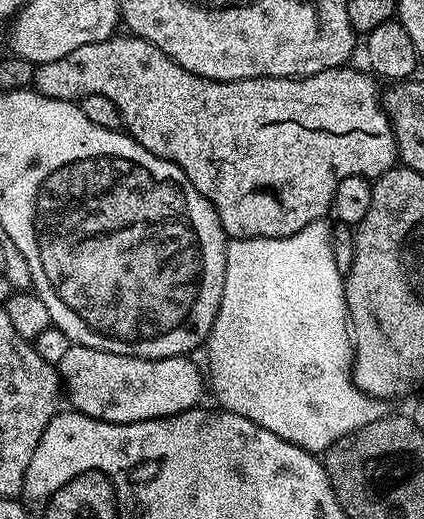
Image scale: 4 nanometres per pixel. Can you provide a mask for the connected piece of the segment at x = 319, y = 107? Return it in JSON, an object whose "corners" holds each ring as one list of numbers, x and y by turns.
{"corners":[[115,34,109,40,77,47,76,50,65,55,64,58,39,65,34,77,33,87,40,94,44,94,53,100,73,100,77,102,88,94,104,94,104,98,112,98,112,102,116,102,116,107,120,110,122,123,128,135,140,146,144,146,144,150,156,154,156,158,164,158,168,162,180,166,180,170,184,170,188,182,192,182,192,186,196,186,196,190,200,190,200,194,204,194,204,198,208,198,208,202,212,202,212,206,222,223,222,228,230,240,251,240,257,236,280,238,281,236,296,234,300,230,304,230,304,226,323,219,333,209,336,186,340,182,344,182,344,178,349,176,377,178,384,175,389,168,395,167,398,160,398,147,394,137,394,128,390,125,390,116,386,113,380,88,378,92,379,81,369,71,357,72,354,66,343,66,329,68,320,74,299,76,298,78,209,80,184,70,184,66,180,66,171,56,164,54,164,50,152,46,152,42,142,40,133,34,125,35]]}

